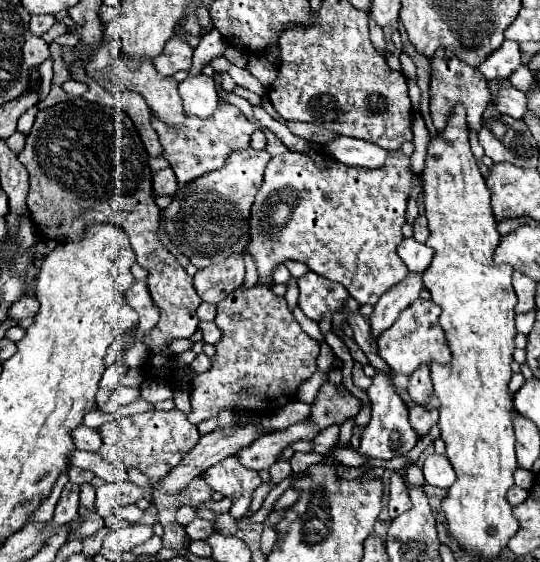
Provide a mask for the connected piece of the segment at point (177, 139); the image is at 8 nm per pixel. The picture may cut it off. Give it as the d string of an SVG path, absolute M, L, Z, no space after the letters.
M229 105L229 107L219 107L211 119L189 117L187 127L167 127L165 123L159 123L159 119L153 117L153 129L157 131L159 141L165 149L163 157L169 161L171 169L175 171L179 185L185 185L205 173L225 167L231 153L249 149L249 137L257 127L249 123L247 117L237 107Z

